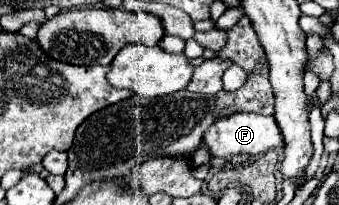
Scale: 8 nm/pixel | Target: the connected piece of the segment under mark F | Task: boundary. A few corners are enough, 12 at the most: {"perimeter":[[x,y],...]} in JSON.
{"perimeter":[[232,114],[204,134],[212,156],[280,152],[274,116]]}

